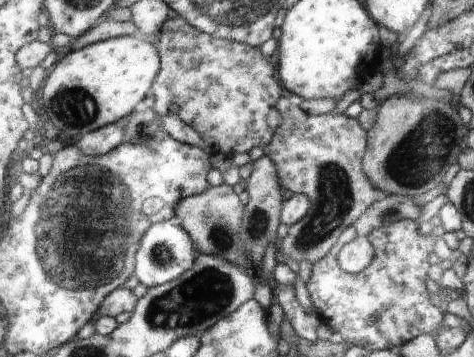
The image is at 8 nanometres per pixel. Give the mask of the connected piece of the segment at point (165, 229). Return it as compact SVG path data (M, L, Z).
M159 222L143 238L143 248L137 256L137 276L147 286L161 286L181 278L198 262L199 252L191 233L180 222Z

